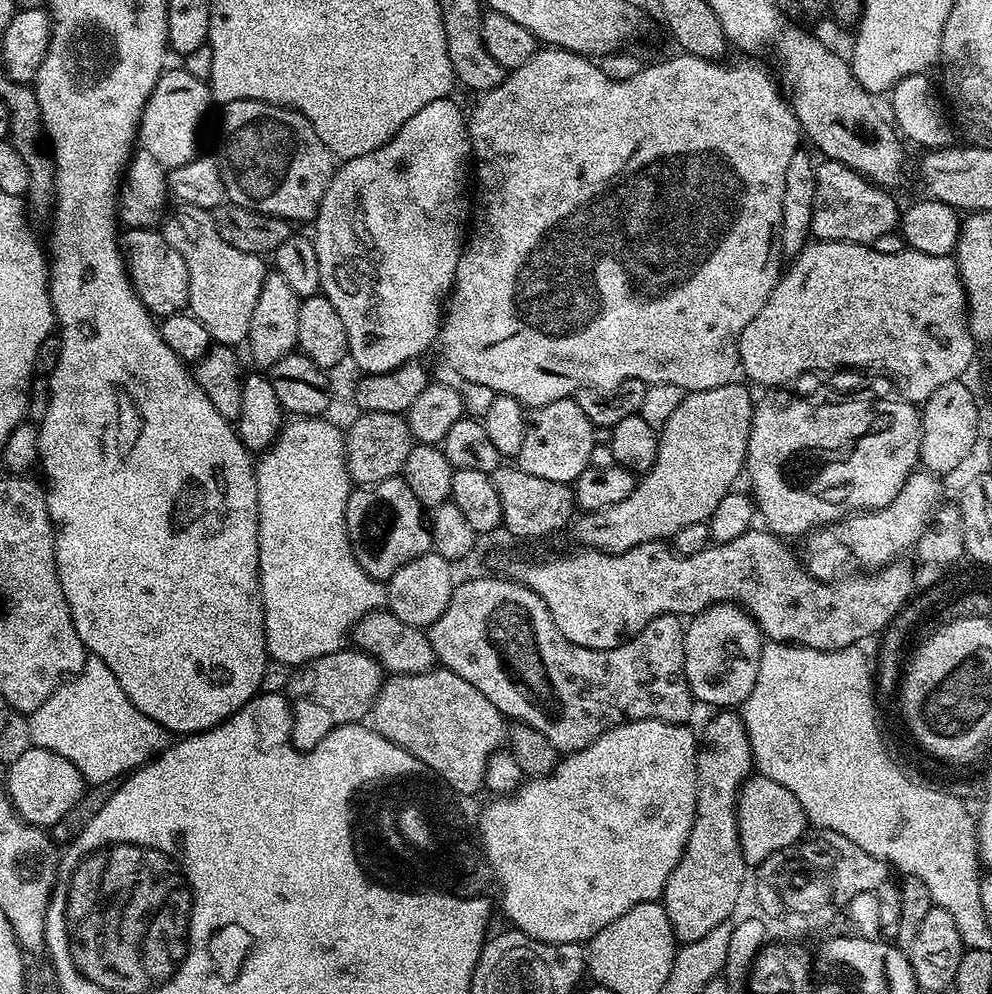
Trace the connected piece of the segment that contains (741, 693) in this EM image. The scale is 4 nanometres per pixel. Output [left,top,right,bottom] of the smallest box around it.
[684,602,763,708]

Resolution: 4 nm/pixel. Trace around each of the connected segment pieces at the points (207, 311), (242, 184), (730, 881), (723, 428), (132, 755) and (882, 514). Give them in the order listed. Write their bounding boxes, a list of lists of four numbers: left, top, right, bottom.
[[162,203,265,345],[218,100,334,222],[662,710,753,944],[570,382,754,554],[29,657,173,784],[802,470,942,581]]

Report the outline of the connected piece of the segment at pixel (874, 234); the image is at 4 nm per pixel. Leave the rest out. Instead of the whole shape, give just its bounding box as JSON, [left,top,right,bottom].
[811,159,902,245]

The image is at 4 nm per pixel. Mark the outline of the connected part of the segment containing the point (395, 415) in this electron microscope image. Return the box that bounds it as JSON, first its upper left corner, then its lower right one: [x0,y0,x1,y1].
[344,412,414,485]

